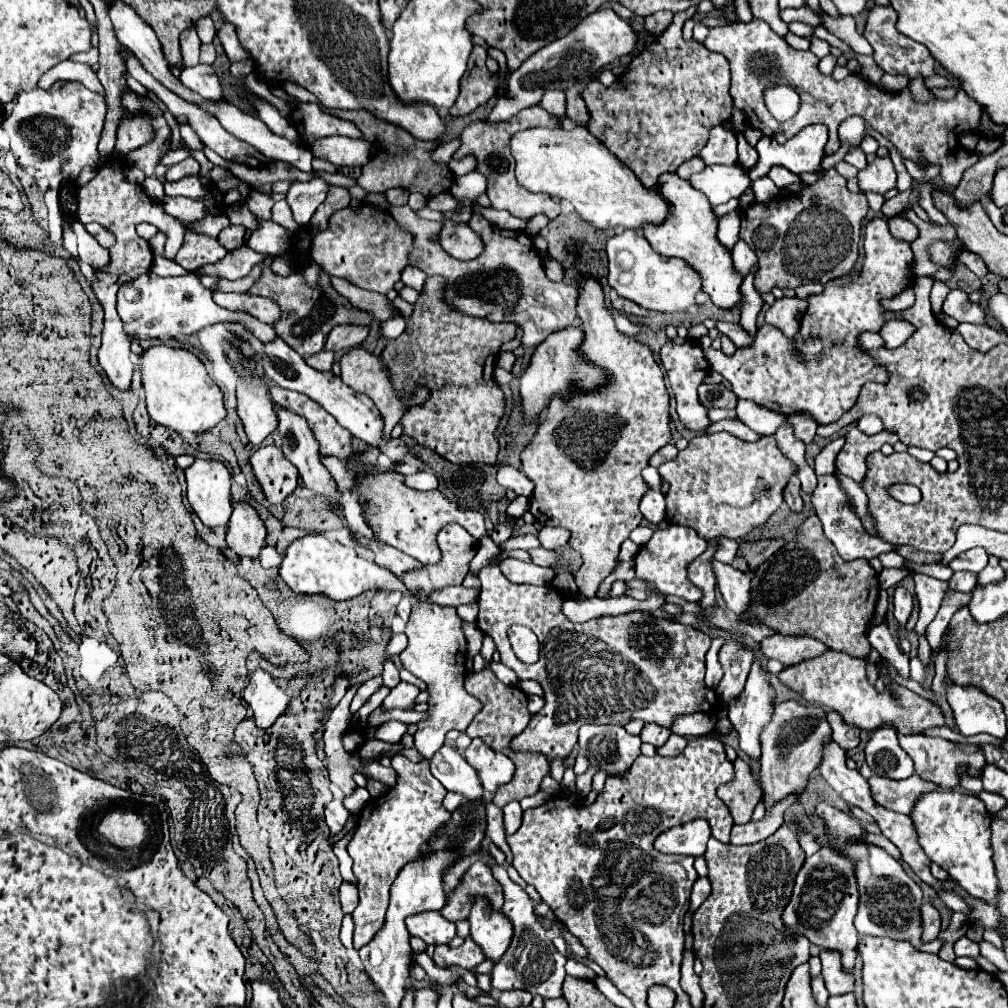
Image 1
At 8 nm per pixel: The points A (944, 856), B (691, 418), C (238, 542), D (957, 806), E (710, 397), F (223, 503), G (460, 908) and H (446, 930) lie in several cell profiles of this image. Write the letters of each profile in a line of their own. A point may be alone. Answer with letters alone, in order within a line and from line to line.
A D
B
C
E
F
G
H

